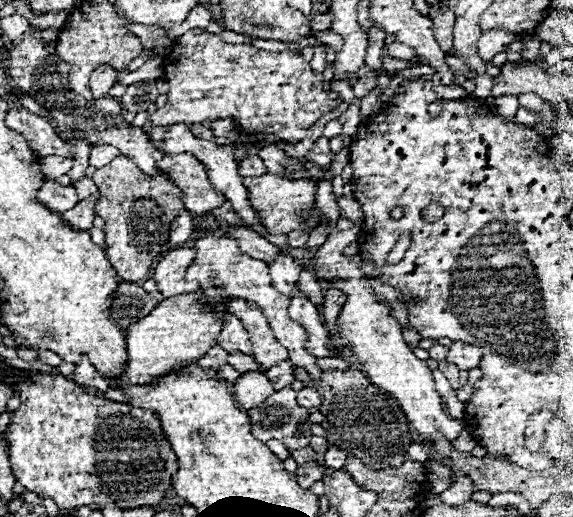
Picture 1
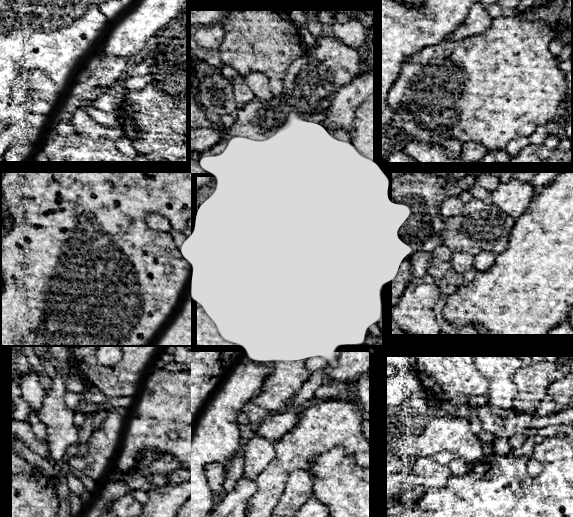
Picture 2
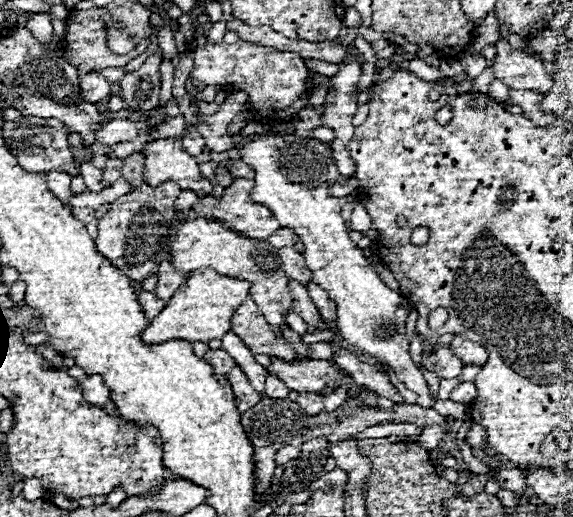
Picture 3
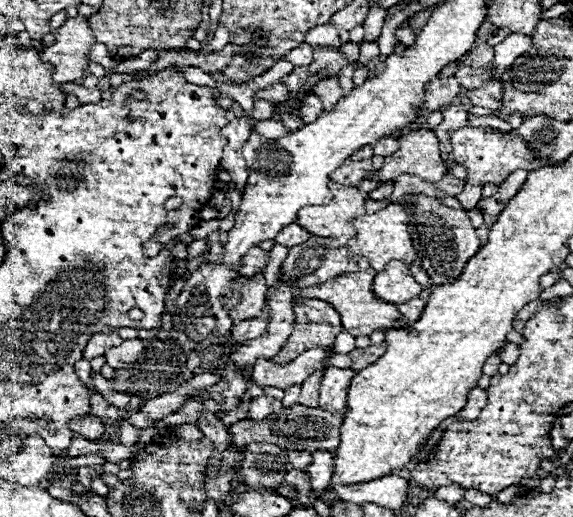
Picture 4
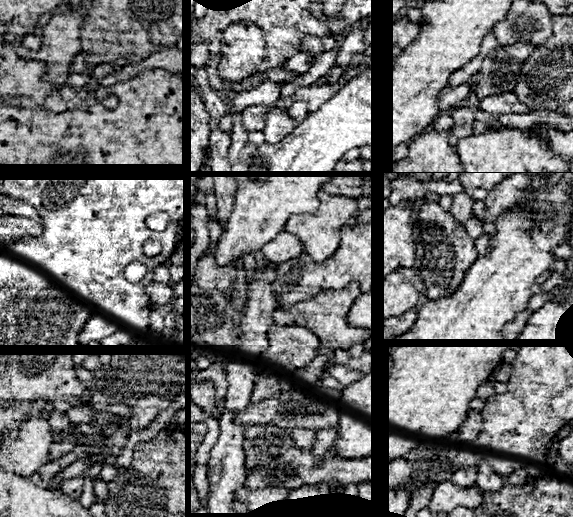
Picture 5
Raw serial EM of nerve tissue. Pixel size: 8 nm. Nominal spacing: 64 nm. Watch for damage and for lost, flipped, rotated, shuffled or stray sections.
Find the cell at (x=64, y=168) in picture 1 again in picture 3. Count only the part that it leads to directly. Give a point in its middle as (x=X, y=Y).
(x=58, y=183)

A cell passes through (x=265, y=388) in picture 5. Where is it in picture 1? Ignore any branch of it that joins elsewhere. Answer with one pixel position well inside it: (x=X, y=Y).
(x=308, y=398)

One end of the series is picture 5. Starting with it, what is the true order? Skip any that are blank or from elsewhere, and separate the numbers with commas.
5, 4, 3, 2, 1

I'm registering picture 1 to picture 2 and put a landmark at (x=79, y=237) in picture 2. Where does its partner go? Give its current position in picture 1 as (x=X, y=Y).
(x=506, y=231)

